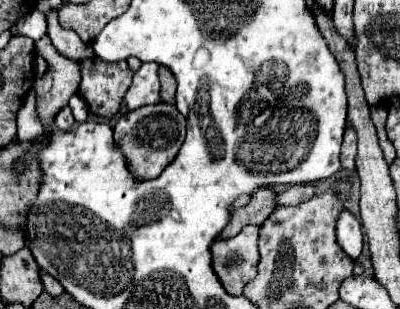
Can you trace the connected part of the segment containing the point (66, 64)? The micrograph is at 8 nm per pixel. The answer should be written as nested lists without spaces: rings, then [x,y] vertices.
[[[49,35],[35,43],[41,57],[47,59],[47,73],[35,81],[37,91],[37,113],[45,129],[51,129],[55,113],[69,103],[81,83],[81,63],[63,57],[51,43]]]

